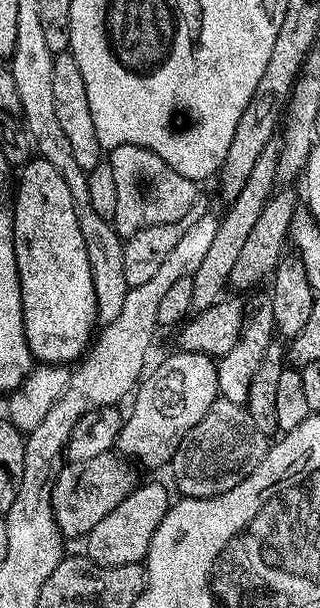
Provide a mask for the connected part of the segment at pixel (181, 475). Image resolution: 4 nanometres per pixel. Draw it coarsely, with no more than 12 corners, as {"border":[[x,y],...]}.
{"border":[[219,397],[189,429],[169,472],[208,499],[257,469],[268,436]]}

